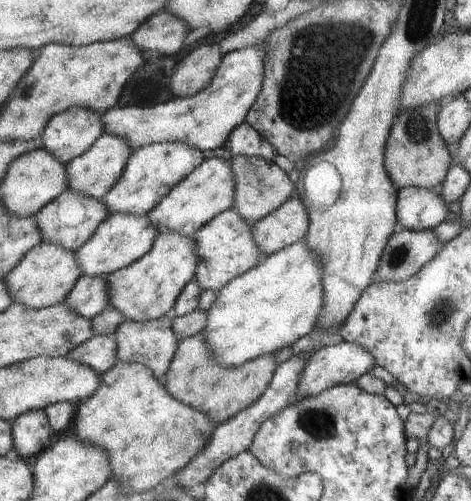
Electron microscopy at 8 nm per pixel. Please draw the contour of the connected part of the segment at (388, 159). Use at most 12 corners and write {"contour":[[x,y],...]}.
{"contour":[[439,103],[407,107],[385,141],[396,190],[442,183],[452,159]]}

